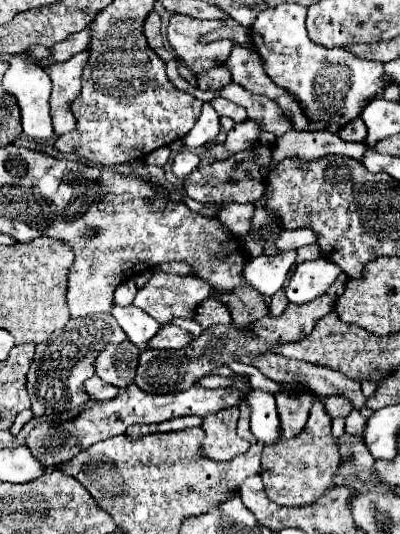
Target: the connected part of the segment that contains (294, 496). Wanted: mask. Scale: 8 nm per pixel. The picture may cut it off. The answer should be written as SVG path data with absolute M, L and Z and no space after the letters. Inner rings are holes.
M317 401L311 407L309 421L299 435L263 447L261 479L265 483L269 499L287 507L309 505L323 491L333 487L333 477L337 475L337 465L339 465L339 453L335 449L335 441L337 439L331 435L331 419L327 417L321 401Z

